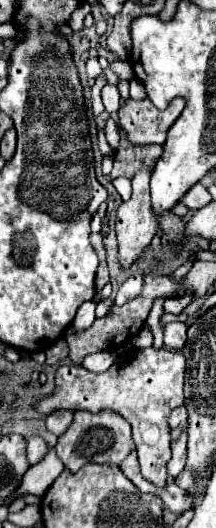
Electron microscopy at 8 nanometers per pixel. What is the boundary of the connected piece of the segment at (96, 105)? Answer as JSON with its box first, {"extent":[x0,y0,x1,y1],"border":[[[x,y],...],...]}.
{"extent":[91,75,107,116],"border":[[[100,75],[95,84],[91,89],[91,105],[92,112],[95,116],[99,116],[103,111],[105,111],[104,105],[101,99],[101,89],[107,84],[107,81],[103,75]]]}

